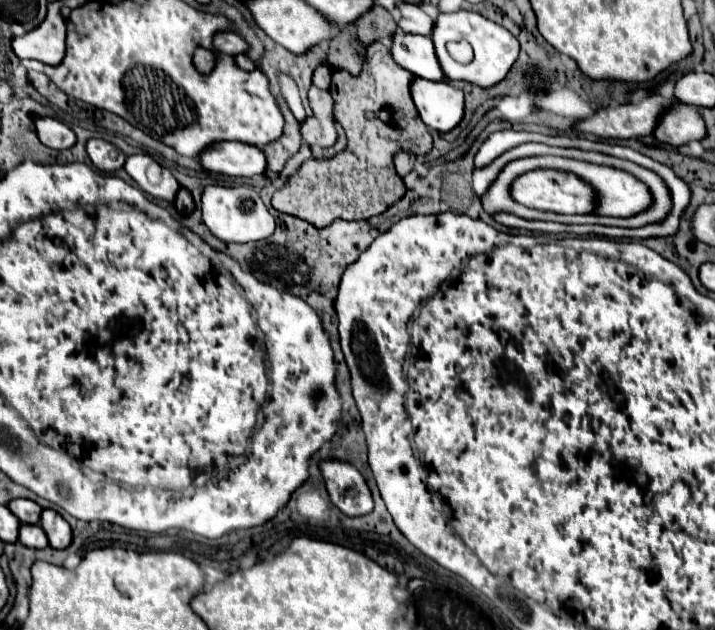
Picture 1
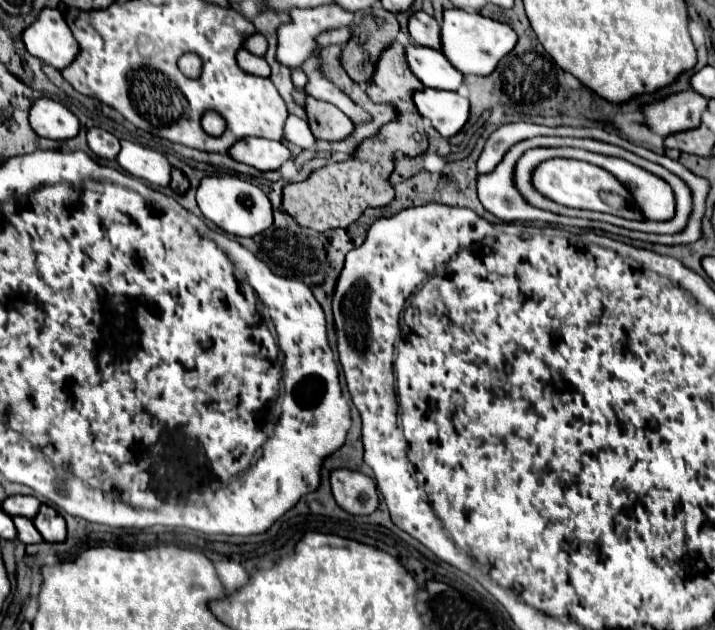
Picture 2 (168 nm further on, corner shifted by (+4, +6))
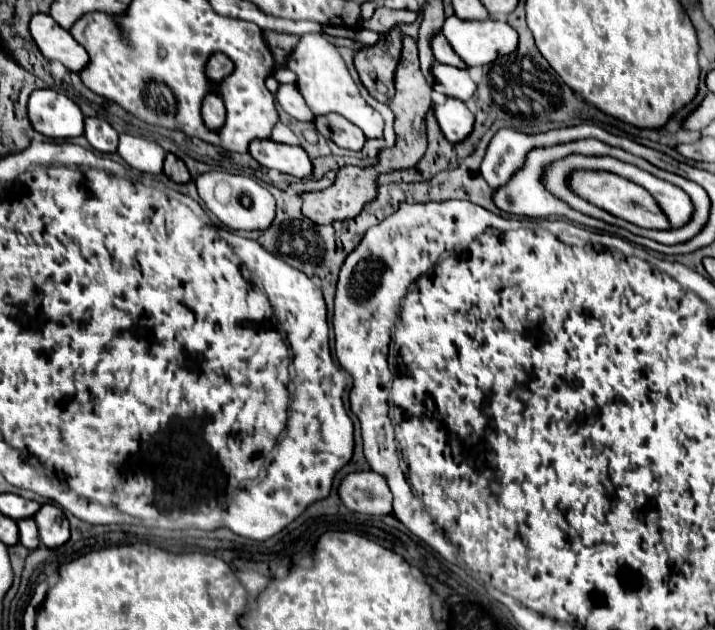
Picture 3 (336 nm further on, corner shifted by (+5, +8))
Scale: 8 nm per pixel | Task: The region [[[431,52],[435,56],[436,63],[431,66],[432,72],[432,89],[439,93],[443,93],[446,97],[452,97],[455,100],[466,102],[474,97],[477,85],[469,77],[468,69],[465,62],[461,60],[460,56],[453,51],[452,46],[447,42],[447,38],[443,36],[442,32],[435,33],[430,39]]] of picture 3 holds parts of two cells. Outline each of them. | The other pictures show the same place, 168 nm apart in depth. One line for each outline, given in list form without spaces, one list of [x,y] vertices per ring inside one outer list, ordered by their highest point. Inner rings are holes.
[[[442,32],[435,33],[430,39],[431,52],[435,56],[436,62],[441,62],[444,65],[451,65],[455,68],[466,68],[465,62],[460,56],[453,51],[452,46],[447,42],[447,38]]]
[[[436,62],[431,66],[432,89],[443,93],[448,98],[452,97],[455,100],[466,102],[474,97],[477,87],[467,71],[467,68],[455,68]]]

